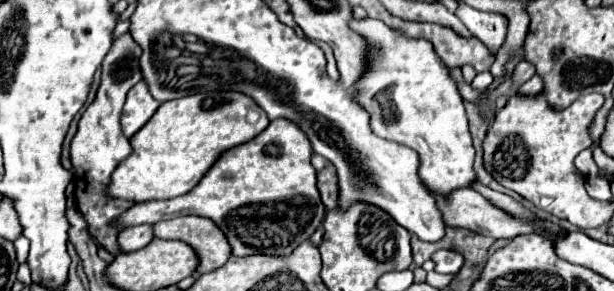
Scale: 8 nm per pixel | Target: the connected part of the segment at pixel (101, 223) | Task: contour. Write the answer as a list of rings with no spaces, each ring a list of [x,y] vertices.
[[[129,31],[123,33],[121,37],[113,39],[111,49],[101,63],[101,85],[97,89],[97,97],[83,111],[83,115],[79,119],[79,129],[71,141],[71,163],[75,169],[73,183],[75,183],[77,209],[85,217],[89,233],[113,255],[119,255],[117,233],[121,229],[113,229],[111,221],[117,215],[121,215],[125,209],[129,209],[131,201],[107,197],[105,187],[107,187],[109,177],[115,171],[115,167],[131,153],[131,145],[129,145],[129,139],[121,131],[119,117],[121,117],[121,107],[125,103],[127,91],[143,79],[141,67],[139,67],[139,57],[141,57],[141,47],[137,45],[137,41],[133,41],[133,37],[129,37]]]

